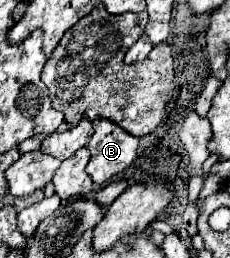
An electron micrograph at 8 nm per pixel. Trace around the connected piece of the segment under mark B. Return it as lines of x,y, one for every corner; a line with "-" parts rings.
105,118
93,120
93,128
95,132
87,142
91,152
87,172
95,184
105,184
133,164
139,140

